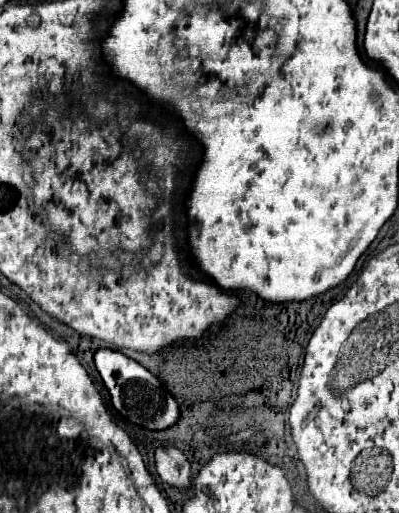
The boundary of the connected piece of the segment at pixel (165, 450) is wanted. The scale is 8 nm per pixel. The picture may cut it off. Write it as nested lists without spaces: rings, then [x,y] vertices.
[[[161,446],[155,450],[157,474],[163,482],[177,490],[191,488],[191,464],[185,454],[173,446]]]

